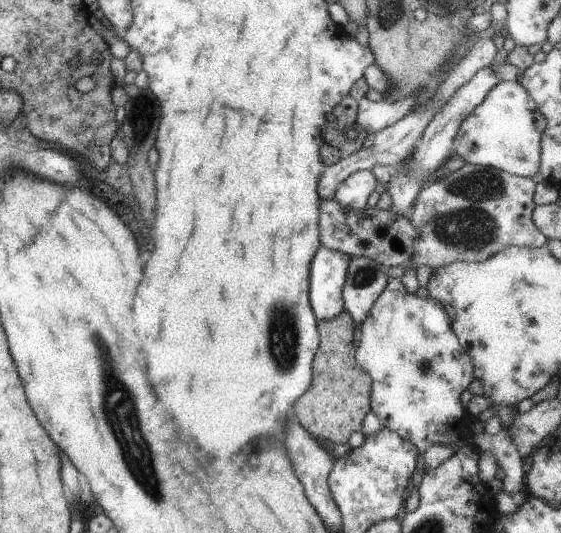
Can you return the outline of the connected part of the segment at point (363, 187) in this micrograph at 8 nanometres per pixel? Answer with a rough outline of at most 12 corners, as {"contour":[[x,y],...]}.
{"contour":[[370,170],[354,171],[335,187],[341,207],[367,206],[377,181]]}

